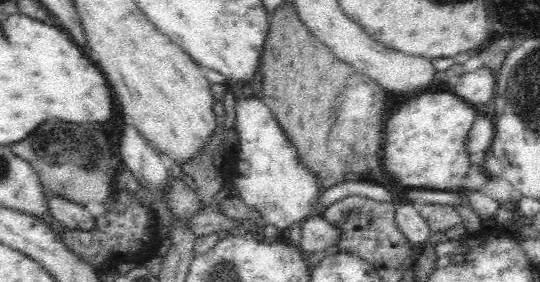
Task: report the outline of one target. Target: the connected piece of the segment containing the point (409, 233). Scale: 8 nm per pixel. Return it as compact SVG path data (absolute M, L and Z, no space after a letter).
M399 202L394 208L394 218L399 232L412 244L418 245L433 238L425 218L410 202Z

